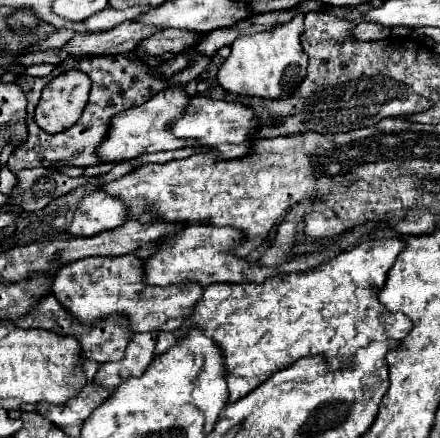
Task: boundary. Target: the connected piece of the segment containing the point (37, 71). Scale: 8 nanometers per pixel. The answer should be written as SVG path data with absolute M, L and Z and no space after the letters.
M44 63L26 68L24 74L34 77L45 77L48 76L53 71L53 69L54 65Z

